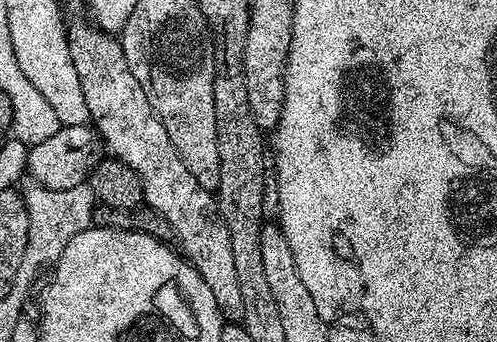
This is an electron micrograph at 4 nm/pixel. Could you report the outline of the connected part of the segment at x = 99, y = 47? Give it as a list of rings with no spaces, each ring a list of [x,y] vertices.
[[[86,17],[76,22],[68,21],[65,26],[67,45],[65,53],[77,68],[77,80],[81,80],[81,92],[85,92],[85,104],[89,104],[89,122],[103,140],[103,145],[114,157],[119,158],[141,180],[143,200],[173,226],[174,241],[179,241],[178,249],[182,251],[195,271],[209,284],[209,292],[213,292],[213,300],[217,300],[217,308],[224,319],[239,324],[243,320],[243,301],[241,287],[237,284],[237,271],[233,265],[233,247],[229,241],[229,228],[219,211],[216,195],[212,191],[201,188],[197,184],[197,176],[189,172],[185,160],[177,152],[173,140],[169,140],[169,132],[165,132],[165,124],[153,112],[153,104],[149,104],[149,96],[145,96],[145,88],[137,84],[137,76],[129,69],[129,60],[125,60],[122,41],[114,33],[102,30]]]

